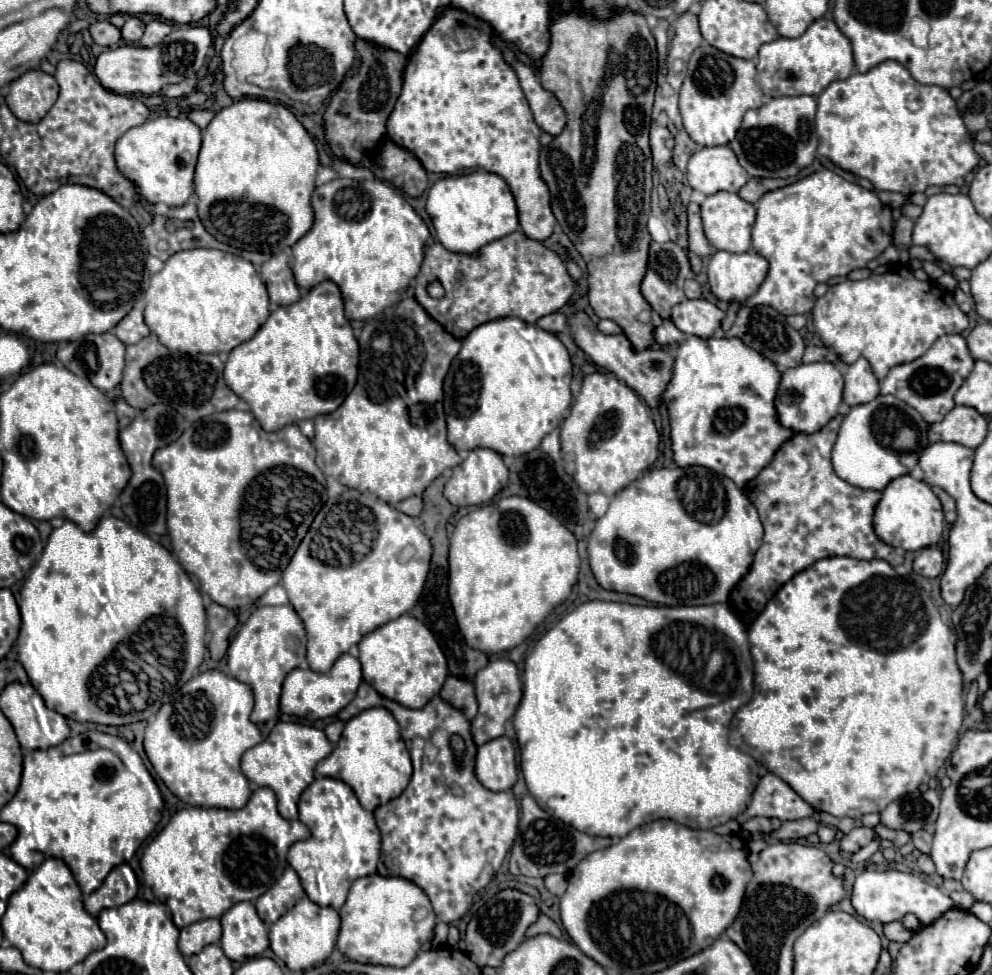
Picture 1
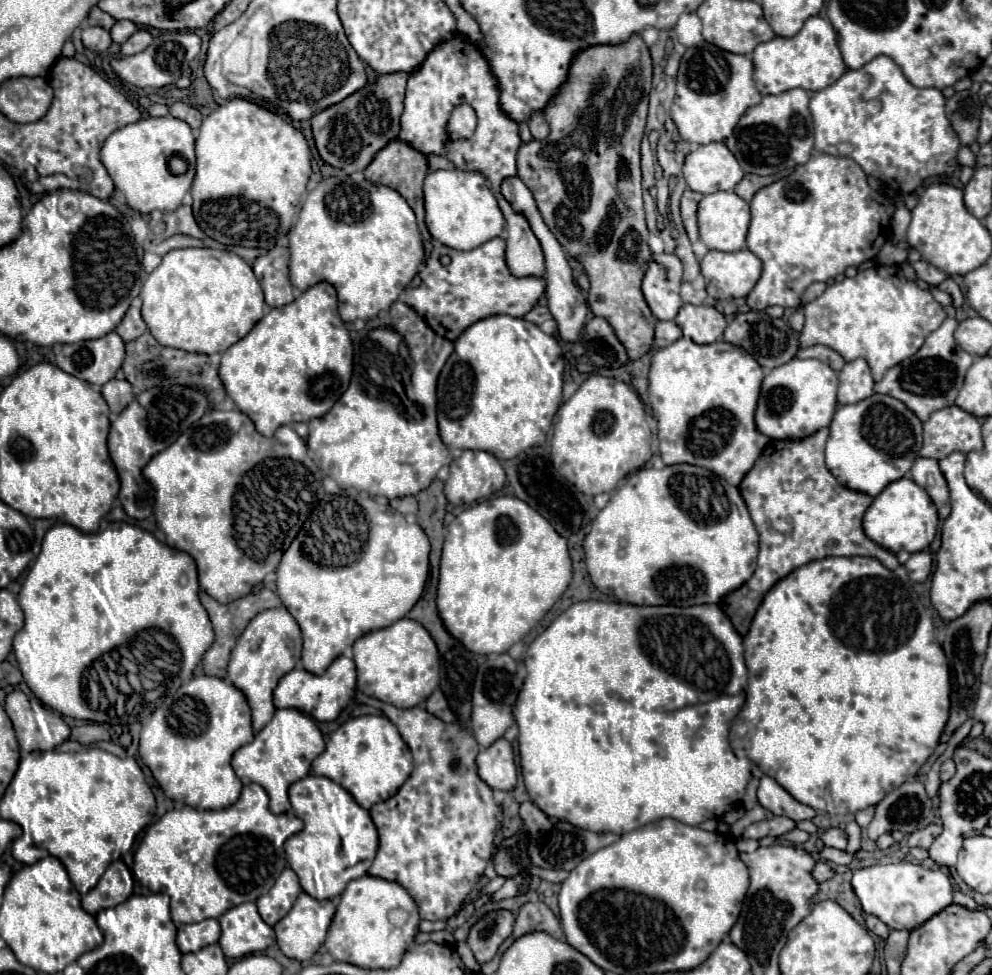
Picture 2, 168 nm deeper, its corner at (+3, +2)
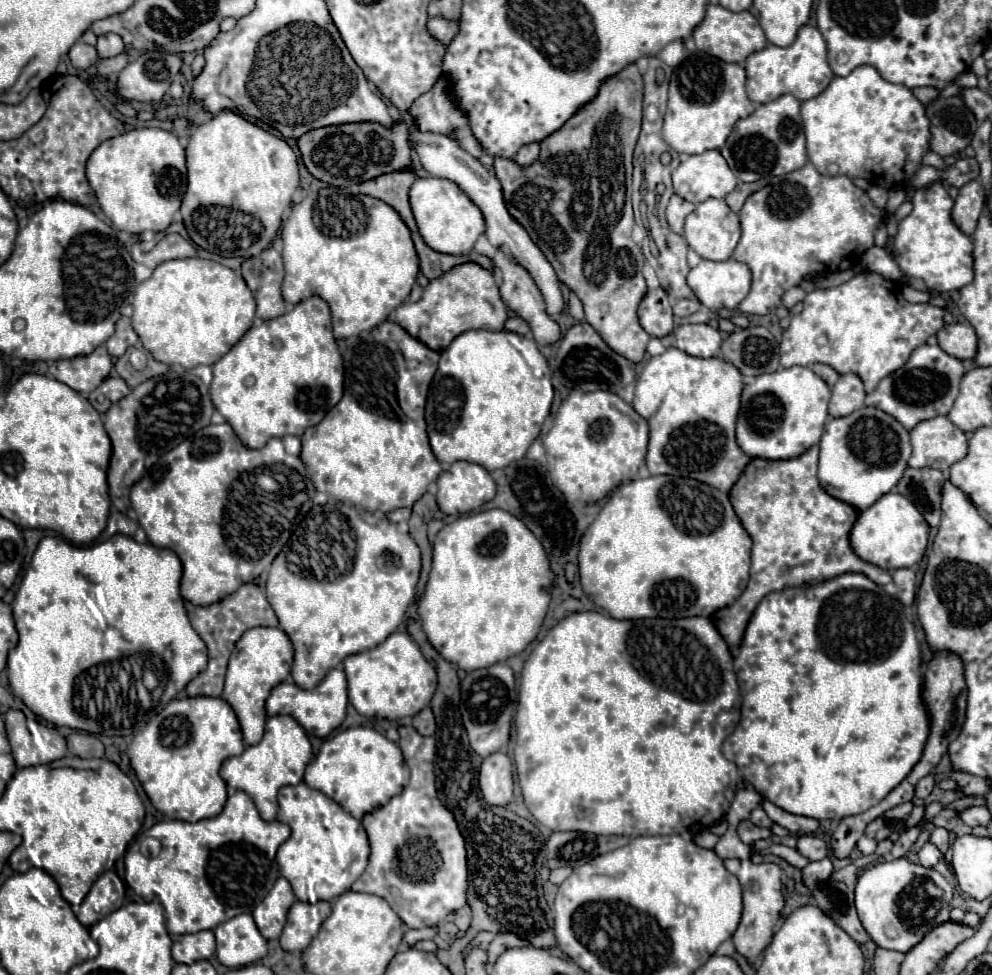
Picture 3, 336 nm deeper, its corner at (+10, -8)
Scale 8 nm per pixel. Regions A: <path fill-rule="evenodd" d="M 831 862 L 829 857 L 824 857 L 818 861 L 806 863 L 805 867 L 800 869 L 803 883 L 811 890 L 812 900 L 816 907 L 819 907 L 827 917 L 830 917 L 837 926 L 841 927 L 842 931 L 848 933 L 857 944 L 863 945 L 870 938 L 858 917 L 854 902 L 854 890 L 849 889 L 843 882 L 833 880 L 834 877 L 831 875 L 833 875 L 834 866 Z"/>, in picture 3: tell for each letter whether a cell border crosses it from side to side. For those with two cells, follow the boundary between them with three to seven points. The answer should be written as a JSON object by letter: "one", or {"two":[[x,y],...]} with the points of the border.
{"A":"one"}

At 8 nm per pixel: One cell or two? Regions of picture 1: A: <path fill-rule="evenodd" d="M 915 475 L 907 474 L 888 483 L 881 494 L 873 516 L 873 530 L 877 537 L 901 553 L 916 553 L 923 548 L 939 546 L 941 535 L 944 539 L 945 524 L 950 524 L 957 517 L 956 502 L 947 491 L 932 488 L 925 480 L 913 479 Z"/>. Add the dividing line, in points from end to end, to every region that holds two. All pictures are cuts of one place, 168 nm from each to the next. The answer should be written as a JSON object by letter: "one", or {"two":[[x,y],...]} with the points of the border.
{"A":{"two":[[934,488],[933,492],[941,505],[943,521],[945,523]]}}

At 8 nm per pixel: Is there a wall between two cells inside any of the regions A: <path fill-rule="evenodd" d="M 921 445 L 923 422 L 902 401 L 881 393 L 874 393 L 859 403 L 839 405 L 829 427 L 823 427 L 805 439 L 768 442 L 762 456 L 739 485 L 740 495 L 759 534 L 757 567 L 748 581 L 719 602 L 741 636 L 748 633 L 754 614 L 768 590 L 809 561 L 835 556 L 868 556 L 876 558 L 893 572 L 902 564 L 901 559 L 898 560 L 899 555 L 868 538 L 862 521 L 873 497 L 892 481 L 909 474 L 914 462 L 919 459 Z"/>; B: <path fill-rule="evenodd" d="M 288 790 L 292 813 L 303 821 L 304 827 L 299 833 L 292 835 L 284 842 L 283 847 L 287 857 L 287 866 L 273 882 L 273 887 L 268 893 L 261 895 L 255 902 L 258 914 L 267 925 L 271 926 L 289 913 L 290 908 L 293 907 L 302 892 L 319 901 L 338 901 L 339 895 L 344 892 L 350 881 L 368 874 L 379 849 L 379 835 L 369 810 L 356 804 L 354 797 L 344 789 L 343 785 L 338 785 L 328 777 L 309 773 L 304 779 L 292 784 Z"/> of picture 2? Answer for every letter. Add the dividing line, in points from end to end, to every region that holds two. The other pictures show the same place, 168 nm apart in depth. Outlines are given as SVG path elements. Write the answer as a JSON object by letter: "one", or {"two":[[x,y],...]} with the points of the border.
{"A":{"two":[[829,427],[824,445],[825,466],[843,486],[866,492],[872,497]]},"B":{"two":[[287,866],[292,869],[303,891]]}}

